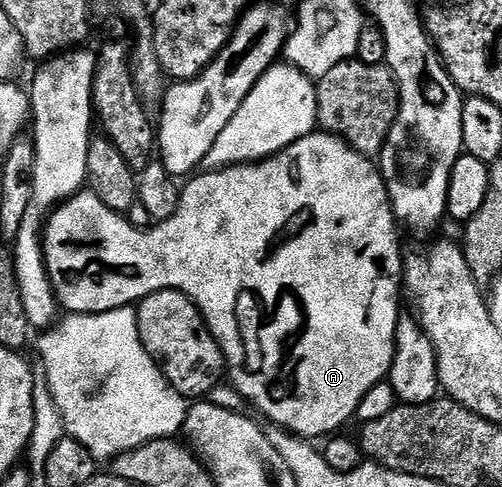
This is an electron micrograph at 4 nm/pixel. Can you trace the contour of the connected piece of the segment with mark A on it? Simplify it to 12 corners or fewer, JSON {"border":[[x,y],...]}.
{"border":[[310,132],[134,228],[41,233],[56,301],[188,296],[230,387],[330,437],[390,373],[383,173]]}

